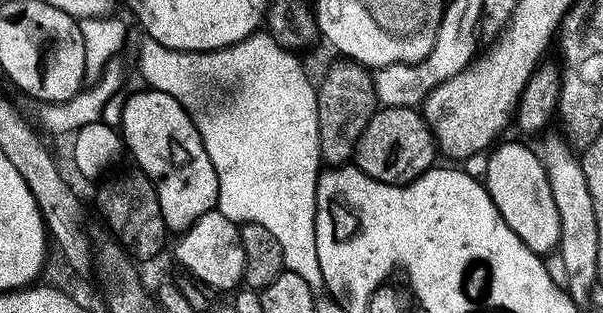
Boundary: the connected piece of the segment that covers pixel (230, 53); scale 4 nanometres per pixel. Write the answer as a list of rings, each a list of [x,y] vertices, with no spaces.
[[[257,30],[252,35],[247,36],[244,40],[230,45],[228,48],[218,48],[214,52],[183,52],[167,48],[157,40],[147,38],[141,39],[138,44],[140,49],[140,72],[144,75],[145,85],[148,88],[157,88],[159,92],[170,94],[179,104],[183,104],[189,110],[204,108],[211,102],[212,94],[221,88],[224,93],[220,96],[220,104],[208,105],[204,112],[196,112],[194,119],[196,128],[200,131],[202,142],[206,146],[206,154],[210,154],[210,162],[214,162],[214,170],[218,174],[218,186],[220,193],[216,199],[218,210],[226,214],[226,218],[243,223],[258,223],[264,226],[275,238],[282,248],[284,255],[284,268],[289,272],[298,274],[298,278],[306,278],[310,290],[317,294],[325,291],[322,270],[318,266],[318,250],[316,249],[316,178],[322,171],[322,161],[320,159],[320,139],[318,138],[318,102],[316,101],[317,85],[312,84],[310,77],[304,73],[304,68],[300,65],[300,60],[295,51],[283,48],[281,44],[271,36],[267,31]]]

